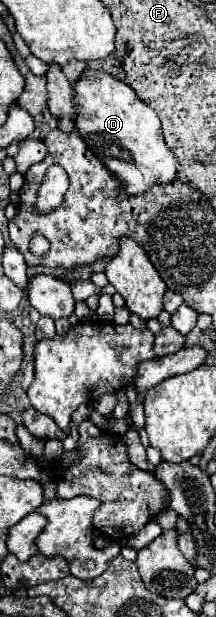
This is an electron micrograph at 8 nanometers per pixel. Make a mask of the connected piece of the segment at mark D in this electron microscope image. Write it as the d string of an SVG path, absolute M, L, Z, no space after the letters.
M86 68L74 84L74 104L78 108L74 124L82 140L120 178L122 186L130 188L130 194L142 194L154 184L176 180L176 158L164 142L160 120L128 84L102 70Z

